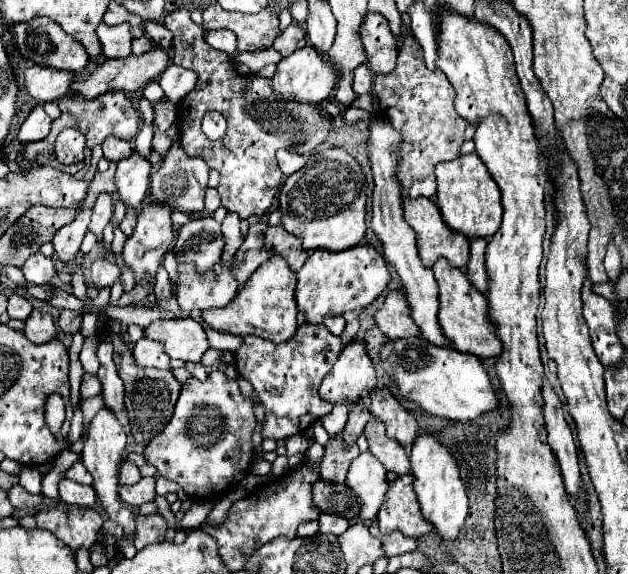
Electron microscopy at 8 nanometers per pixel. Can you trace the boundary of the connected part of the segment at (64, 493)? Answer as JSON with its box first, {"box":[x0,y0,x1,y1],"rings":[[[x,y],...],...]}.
{"box":[59,479,95,507],"rings":[[[63,479],[59,483],[59,497],[65,503],[71,503],[71,505],[87,505],[87,507],[91,507],[95,503],[95,489],[79,485],[79,483],[69,481],[69,479]]]}

